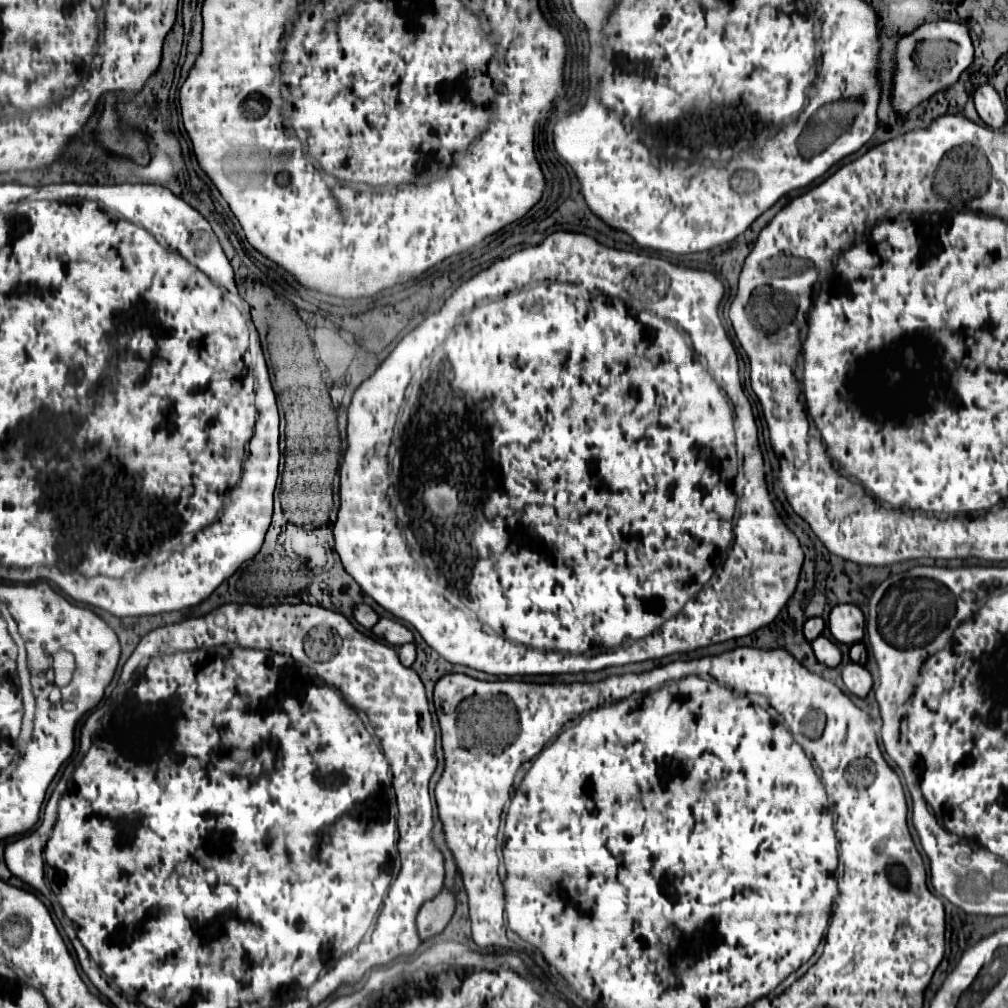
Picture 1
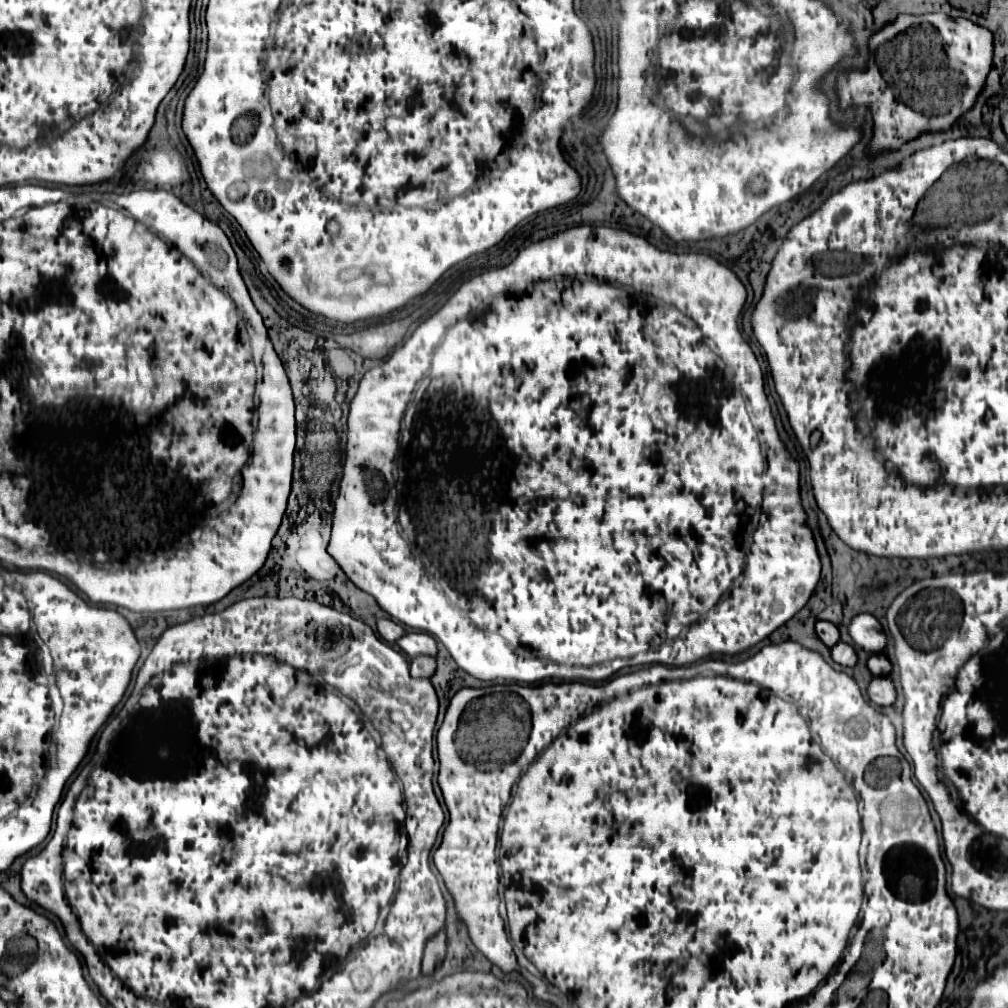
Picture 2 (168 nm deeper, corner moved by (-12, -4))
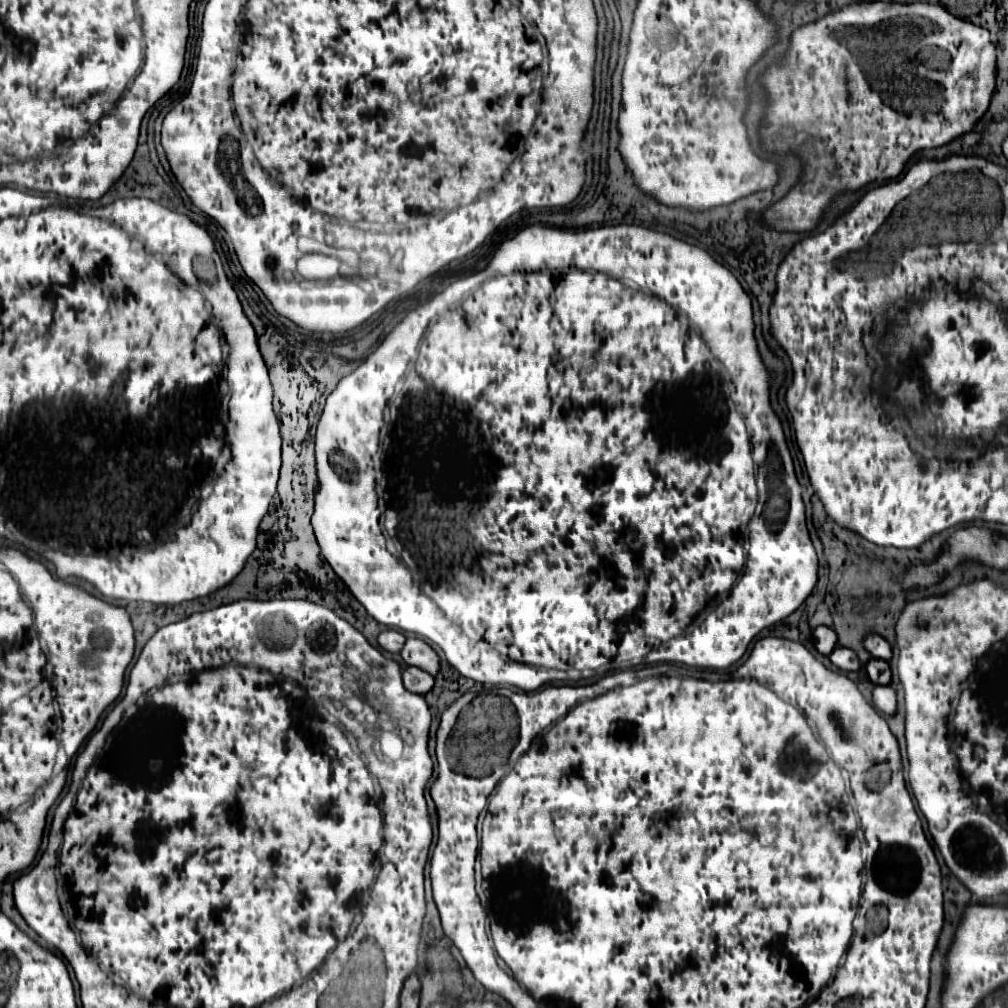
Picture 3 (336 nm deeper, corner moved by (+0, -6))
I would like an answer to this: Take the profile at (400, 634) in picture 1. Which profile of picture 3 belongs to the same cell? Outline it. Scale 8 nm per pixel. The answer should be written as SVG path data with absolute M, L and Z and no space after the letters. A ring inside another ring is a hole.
M408 637L400 655L402 655L406 665L416 665L430 675L436 675L438 669L440 669L440 659L438 659L436 651L422 639Z

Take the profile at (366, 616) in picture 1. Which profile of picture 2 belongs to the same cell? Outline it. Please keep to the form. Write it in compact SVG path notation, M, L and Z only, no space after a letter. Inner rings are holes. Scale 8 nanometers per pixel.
M380 619L380 621L378 621L378 633L382 635L384 641L388 641L388 643L396 643L406 631L404 631L402 625L398 625L398 623L390 621L390 619Z

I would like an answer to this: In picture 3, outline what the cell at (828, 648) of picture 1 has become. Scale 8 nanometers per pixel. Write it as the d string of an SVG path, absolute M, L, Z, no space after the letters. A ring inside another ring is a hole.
M836 647L828 657L830 657L830 661L832 661L838 669L842 669L842 671L858 671L858 669L860 669L860 661L858 661L858 657L854 655L852 649Z

